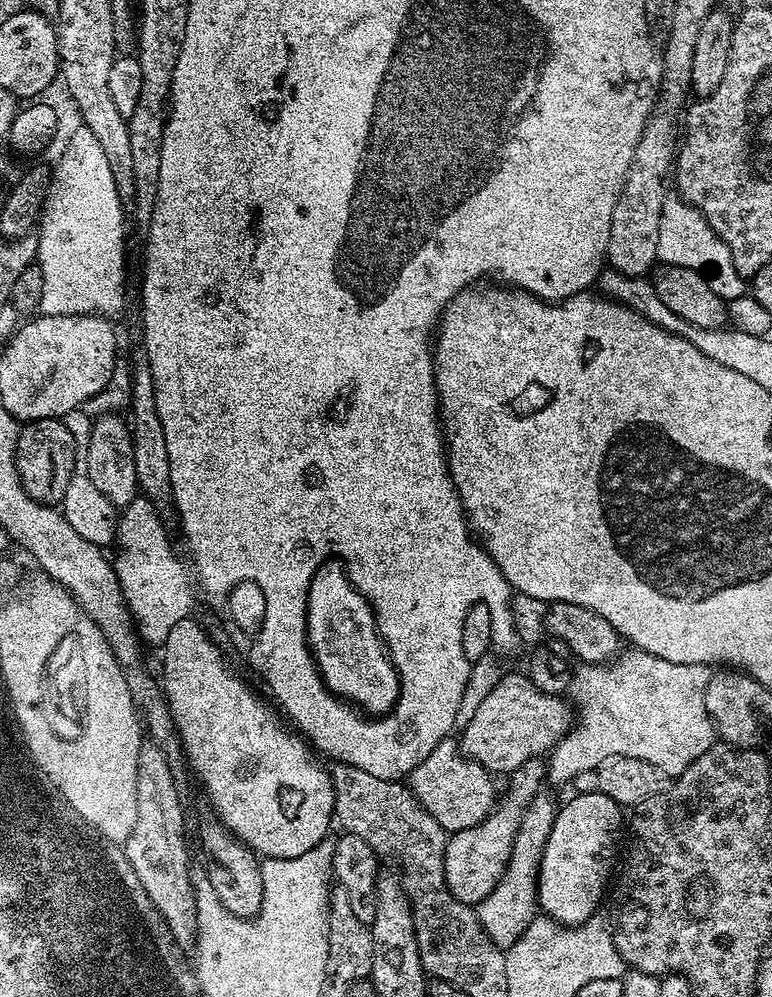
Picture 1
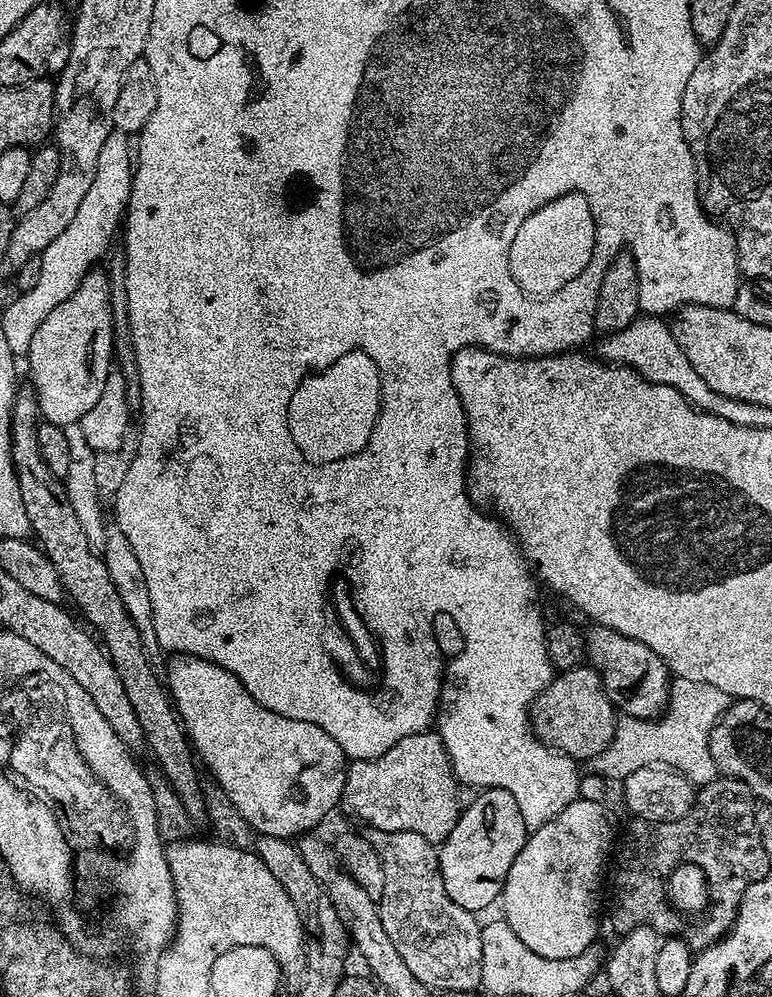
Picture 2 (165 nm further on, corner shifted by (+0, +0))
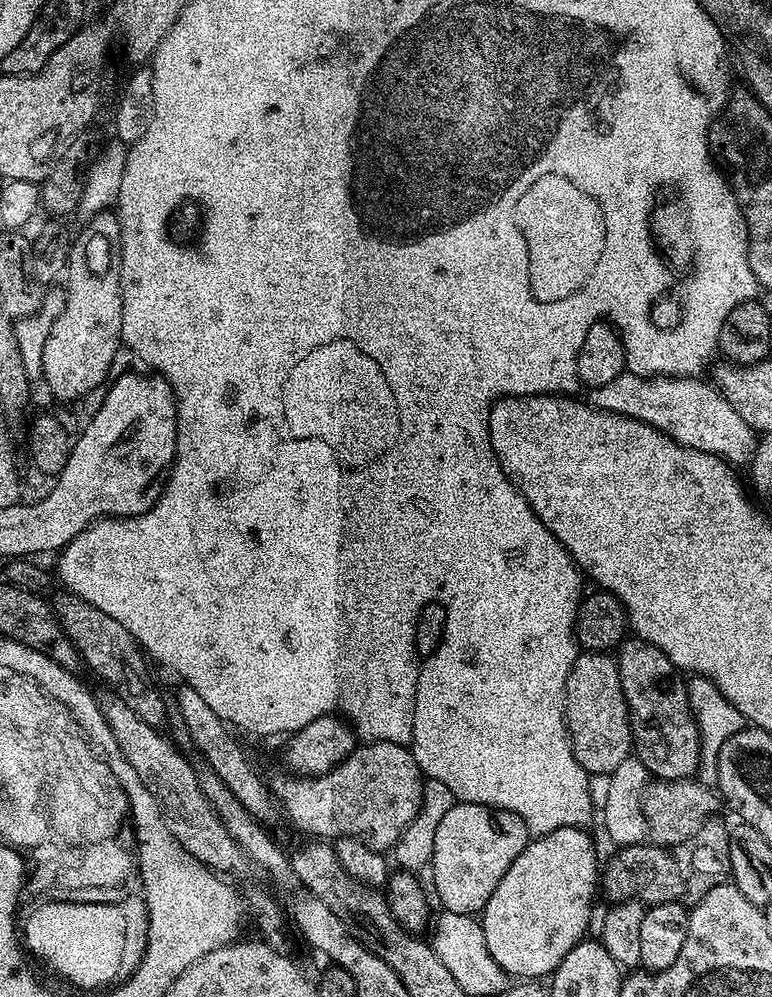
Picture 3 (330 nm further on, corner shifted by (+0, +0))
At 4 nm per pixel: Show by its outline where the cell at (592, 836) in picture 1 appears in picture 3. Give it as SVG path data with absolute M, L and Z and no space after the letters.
M563 828L529 839L526 850L514 858L514 866L502 874L502 882L498 882L494 894L490 894L490 902L486 902L482 913L486 950L490 950L490 958L494 958L509 977L547 977L555 972L562 958L585 939L587 932L584 931L593 923L592 905L598 896L596 848L586 833L584 828Z

